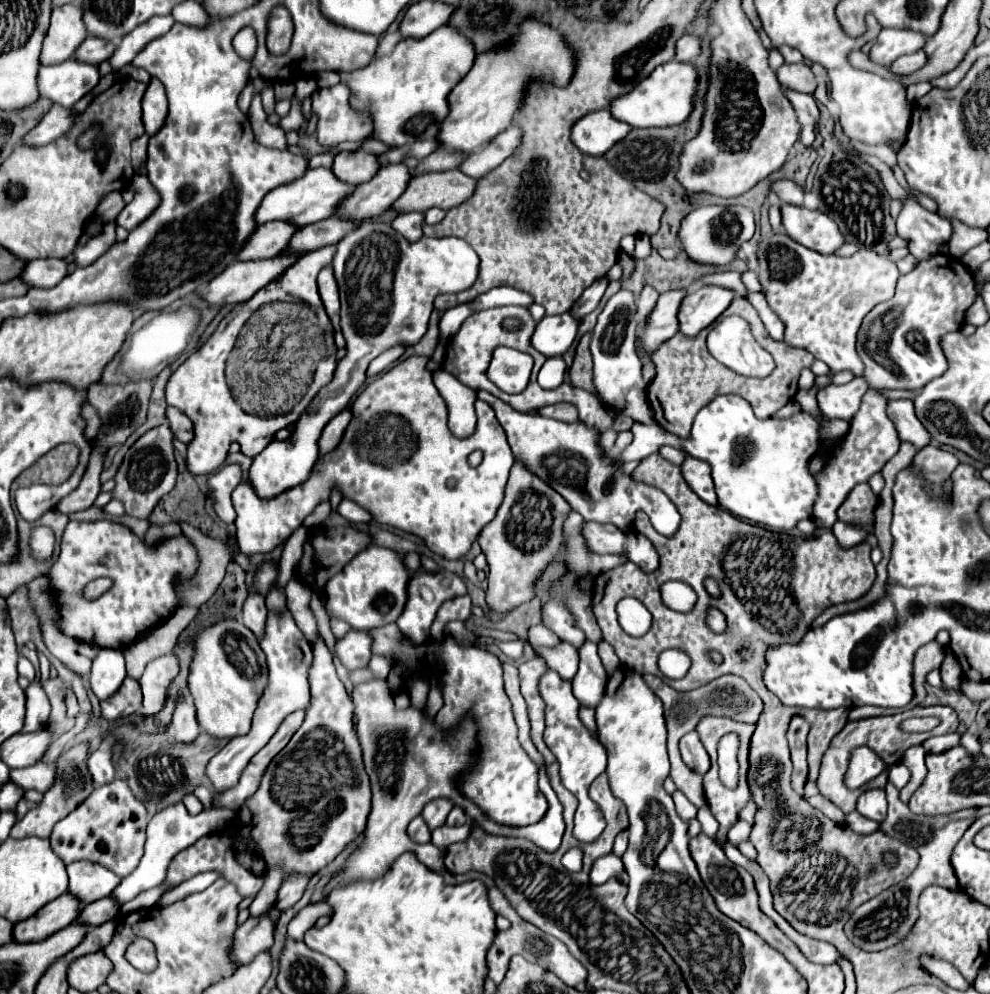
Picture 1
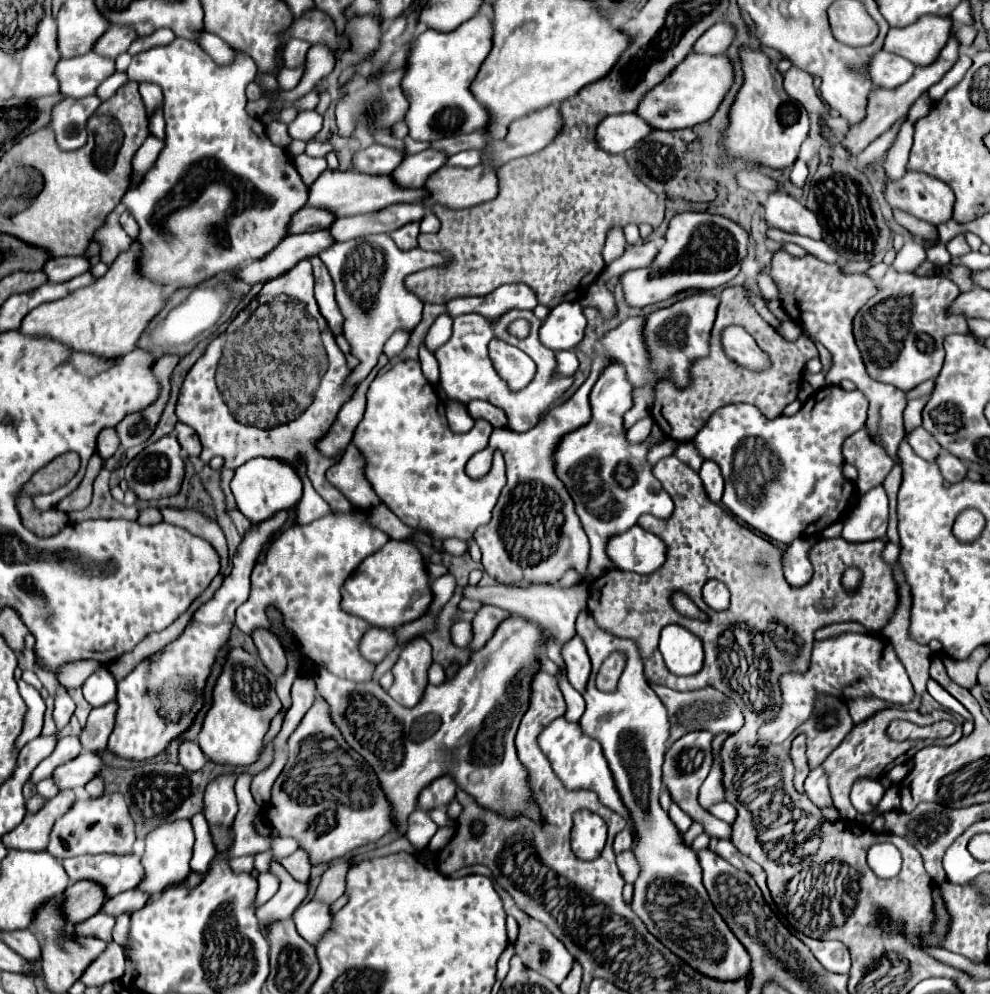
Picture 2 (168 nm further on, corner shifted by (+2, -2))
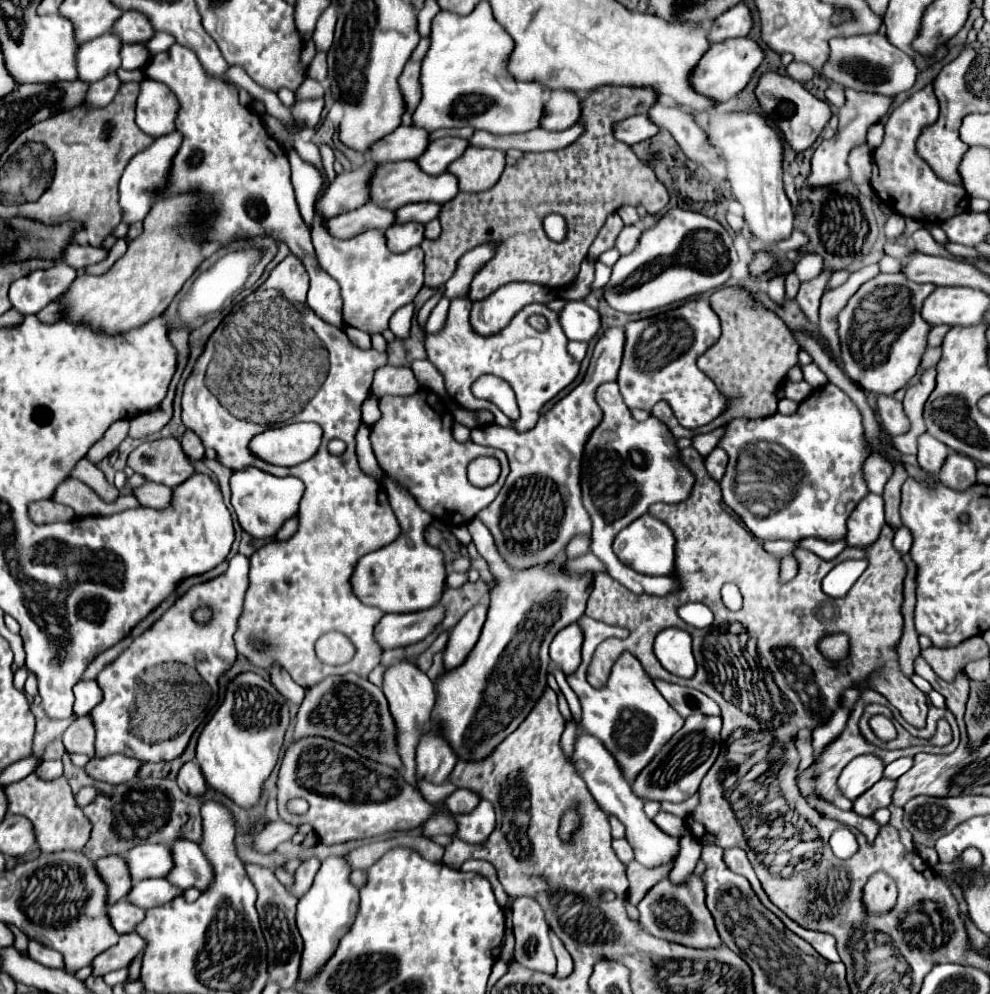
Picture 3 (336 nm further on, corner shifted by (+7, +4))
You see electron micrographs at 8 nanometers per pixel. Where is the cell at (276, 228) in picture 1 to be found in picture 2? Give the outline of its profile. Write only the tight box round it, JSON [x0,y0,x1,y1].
[286,207,334,235]

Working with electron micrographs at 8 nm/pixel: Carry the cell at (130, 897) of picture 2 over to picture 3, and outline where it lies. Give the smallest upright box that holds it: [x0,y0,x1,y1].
[127,879,183,909]

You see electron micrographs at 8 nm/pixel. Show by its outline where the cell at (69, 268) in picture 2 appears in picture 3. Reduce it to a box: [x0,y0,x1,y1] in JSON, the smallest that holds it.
[63,245,107,269]

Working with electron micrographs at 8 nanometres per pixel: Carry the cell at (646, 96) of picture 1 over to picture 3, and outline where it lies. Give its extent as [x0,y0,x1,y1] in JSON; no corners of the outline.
[691,37,765,103]

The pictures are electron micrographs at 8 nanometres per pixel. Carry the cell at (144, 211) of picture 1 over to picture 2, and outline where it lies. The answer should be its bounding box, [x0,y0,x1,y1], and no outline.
[120,211,138,239]

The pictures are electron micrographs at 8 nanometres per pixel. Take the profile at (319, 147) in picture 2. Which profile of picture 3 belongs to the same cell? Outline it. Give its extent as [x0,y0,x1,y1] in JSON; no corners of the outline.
[319,144,336,181]

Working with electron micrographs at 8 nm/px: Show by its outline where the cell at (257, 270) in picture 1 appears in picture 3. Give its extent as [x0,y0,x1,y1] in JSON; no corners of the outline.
[327,203,395,239]

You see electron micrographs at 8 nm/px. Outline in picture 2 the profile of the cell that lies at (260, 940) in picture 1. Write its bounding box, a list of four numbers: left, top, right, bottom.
[256,861,308,937]

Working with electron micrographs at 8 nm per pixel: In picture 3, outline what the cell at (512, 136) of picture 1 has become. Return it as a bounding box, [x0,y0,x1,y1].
[543,89,581,131]

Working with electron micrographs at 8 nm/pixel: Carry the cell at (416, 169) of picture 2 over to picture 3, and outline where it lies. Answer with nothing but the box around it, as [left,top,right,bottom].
[419,137,469,175]

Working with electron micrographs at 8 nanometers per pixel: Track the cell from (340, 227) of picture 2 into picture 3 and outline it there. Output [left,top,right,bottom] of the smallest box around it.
[397,203,443,223]

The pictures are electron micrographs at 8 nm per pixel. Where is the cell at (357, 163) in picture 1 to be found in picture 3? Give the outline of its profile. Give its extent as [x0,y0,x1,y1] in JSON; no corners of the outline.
[371,125,429,163]

